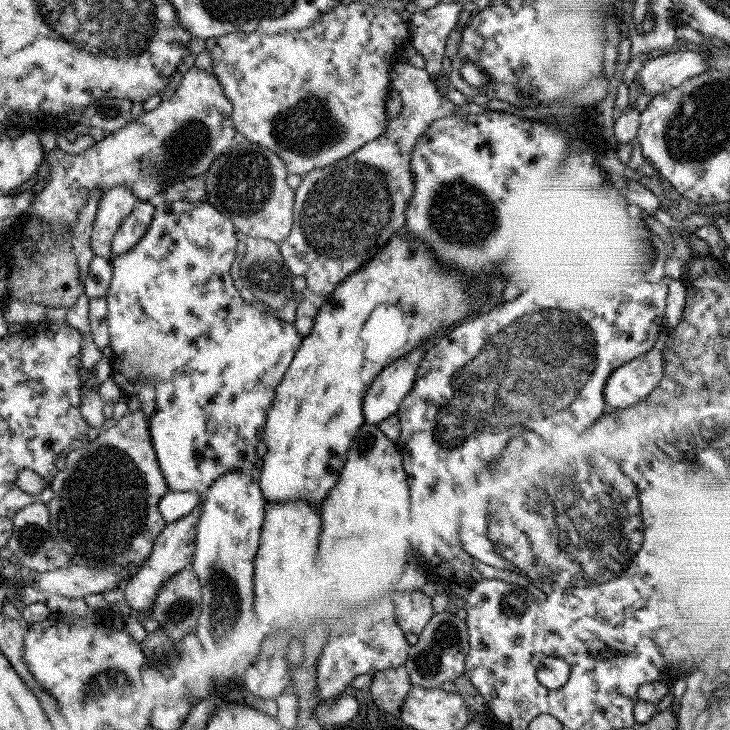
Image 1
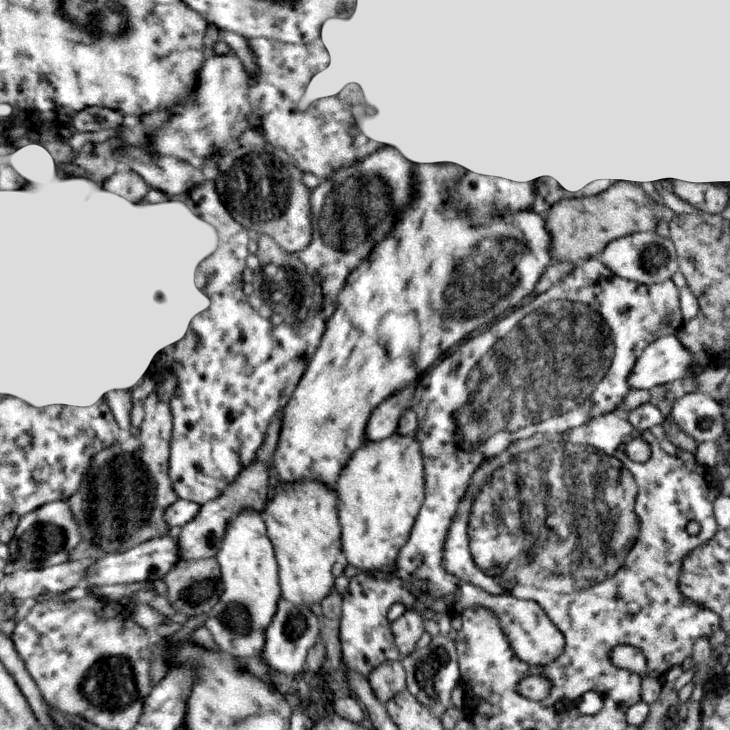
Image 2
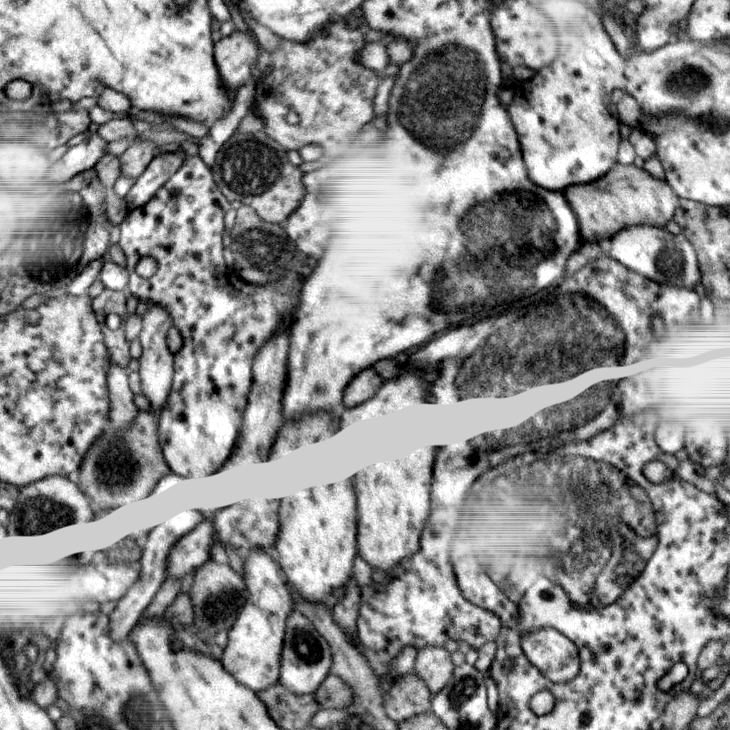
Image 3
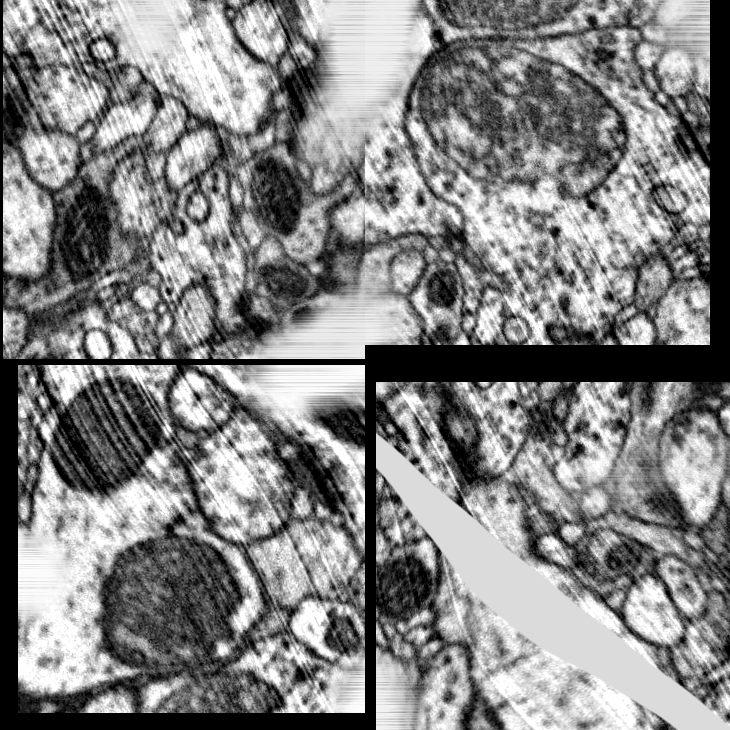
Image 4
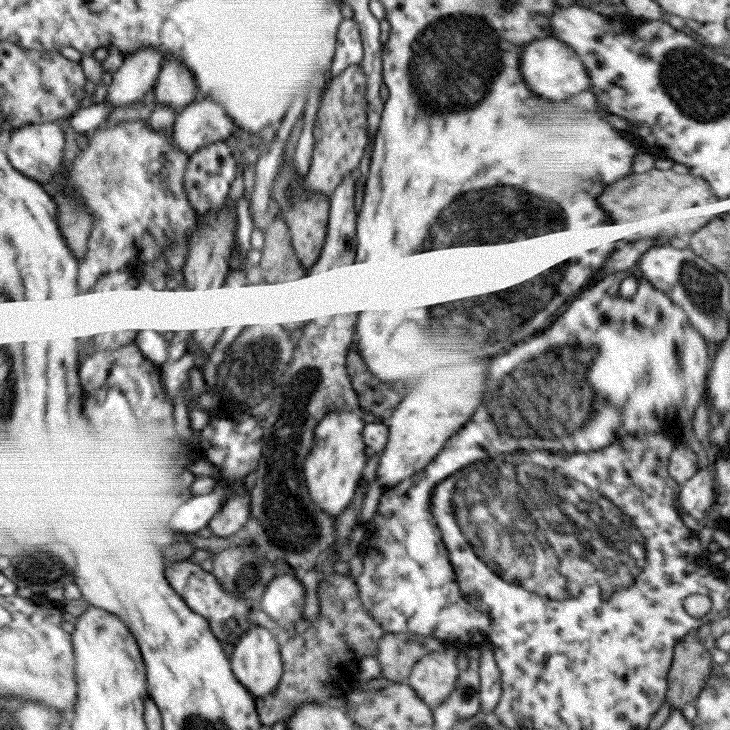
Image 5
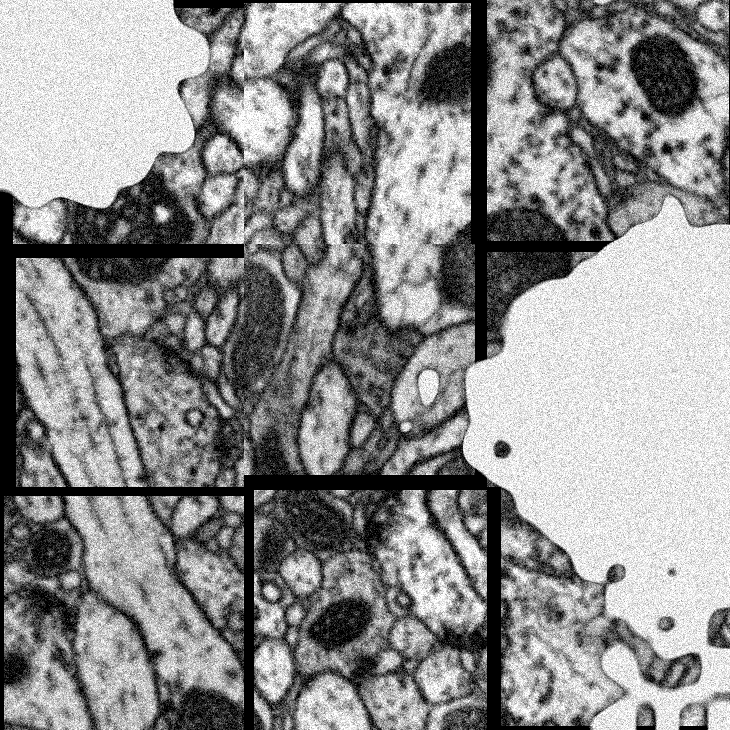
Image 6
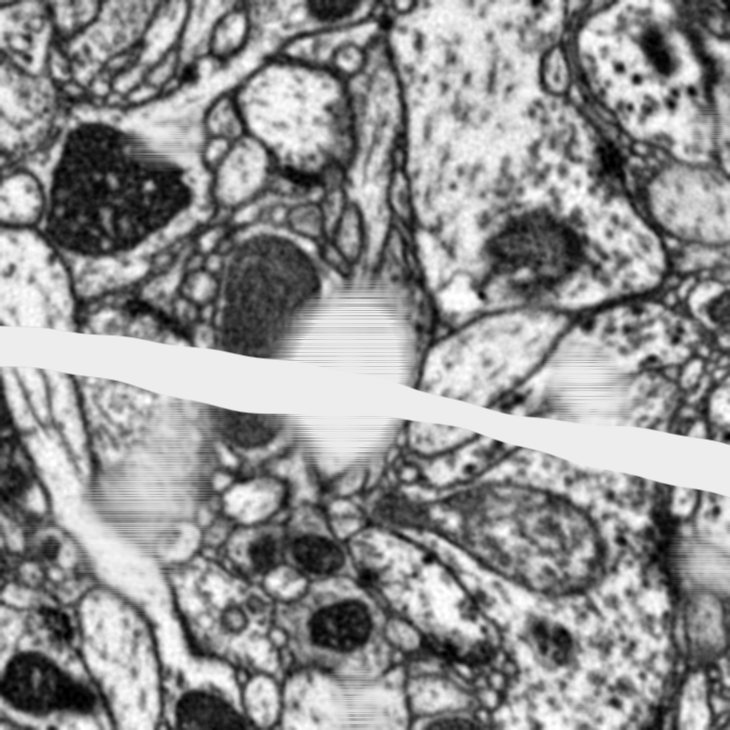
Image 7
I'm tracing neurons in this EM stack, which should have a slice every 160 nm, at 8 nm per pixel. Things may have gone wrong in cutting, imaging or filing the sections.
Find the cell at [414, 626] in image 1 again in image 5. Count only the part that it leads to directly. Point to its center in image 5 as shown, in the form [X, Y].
[435, 678]

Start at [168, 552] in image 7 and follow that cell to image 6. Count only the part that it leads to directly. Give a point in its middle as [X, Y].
[192, 511]

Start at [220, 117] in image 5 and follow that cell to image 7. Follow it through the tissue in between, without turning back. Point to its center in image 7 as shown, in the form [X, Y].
[225, 122]

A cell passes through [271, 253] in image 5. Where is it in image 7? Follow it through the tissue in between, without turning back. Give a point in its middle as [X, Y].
[308, 219]

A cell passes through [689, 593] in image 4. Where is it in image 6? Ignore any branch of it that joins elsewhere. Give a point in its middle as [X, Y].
[302, 572]

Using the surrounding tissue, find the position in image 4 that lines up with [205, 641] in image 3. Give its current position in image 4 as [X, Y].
[593, 599]

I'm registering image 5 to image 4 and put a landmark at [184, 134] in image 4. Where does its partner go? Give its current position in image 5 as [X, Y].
[180, 116]

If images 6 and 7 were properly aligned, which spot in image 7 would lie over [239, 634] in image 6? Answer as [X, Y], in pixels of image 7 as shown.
[231, 642]

